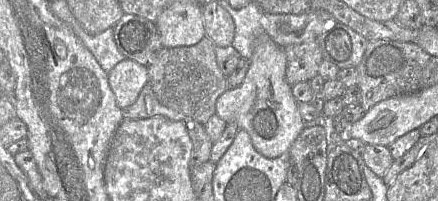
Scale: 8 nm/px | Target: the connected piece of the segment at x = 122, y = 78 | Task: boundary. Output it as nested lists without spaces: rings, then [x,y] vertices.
[[[125,59],[109,73],[108,82],[116,97],[118,106],[123,110],[131,106],[148,82],[148,67],[133,60]]]

